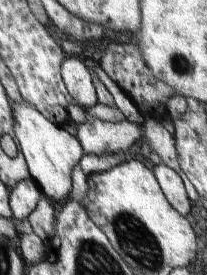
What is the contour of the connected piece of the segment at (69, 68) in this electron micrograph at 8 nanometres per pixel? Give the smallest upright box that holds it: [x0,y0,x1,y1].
[62,55,98,111]

